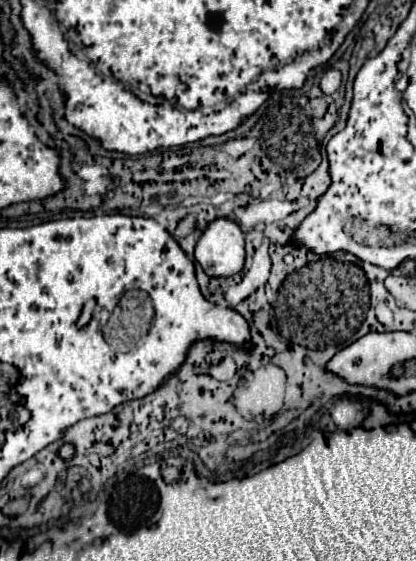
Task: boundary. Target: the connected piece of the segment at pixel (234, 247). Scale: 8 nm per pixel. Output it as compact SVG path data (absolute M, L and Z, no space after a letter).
M230 218L208 222L194 256L208 276L224 278L240 272L244 266L244 234L240 226Z

